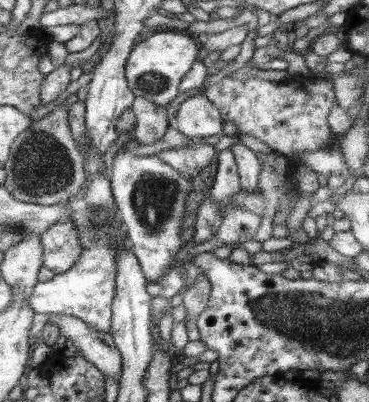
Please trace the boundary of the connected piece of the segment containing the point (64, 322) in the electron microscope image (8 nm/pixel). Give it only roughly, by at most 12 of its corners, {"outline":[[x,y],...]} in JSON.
{"outline":[[70,315],[48,322],[80,360],[119,383],[122,357],[111,333]]}

